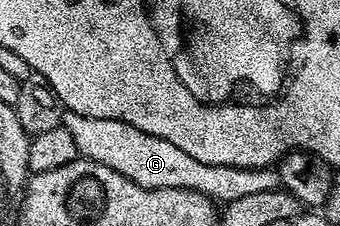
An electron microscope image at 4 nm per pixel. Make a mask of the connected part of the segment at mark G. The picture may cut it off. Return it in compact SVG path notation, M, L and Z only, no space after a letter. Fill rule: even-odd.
M67 110L61 125L67 129L69 136L73 136L81 158L105 164L105 168L121 172L125 180L133 180L133 184L146 190L185 188L214 198L216 203L226 204L241 200L241 196L249 196L253 192L273 192L281 186L278 169L250 170L221 164L201 164L201 160L193 160L193 156L177 148L177 144L169 144L169 140L161 140L161 136L149 136L149 132L141 132L141 128L133 128L133 124L125 124L121 120L101 120L97 116L81 116Z

